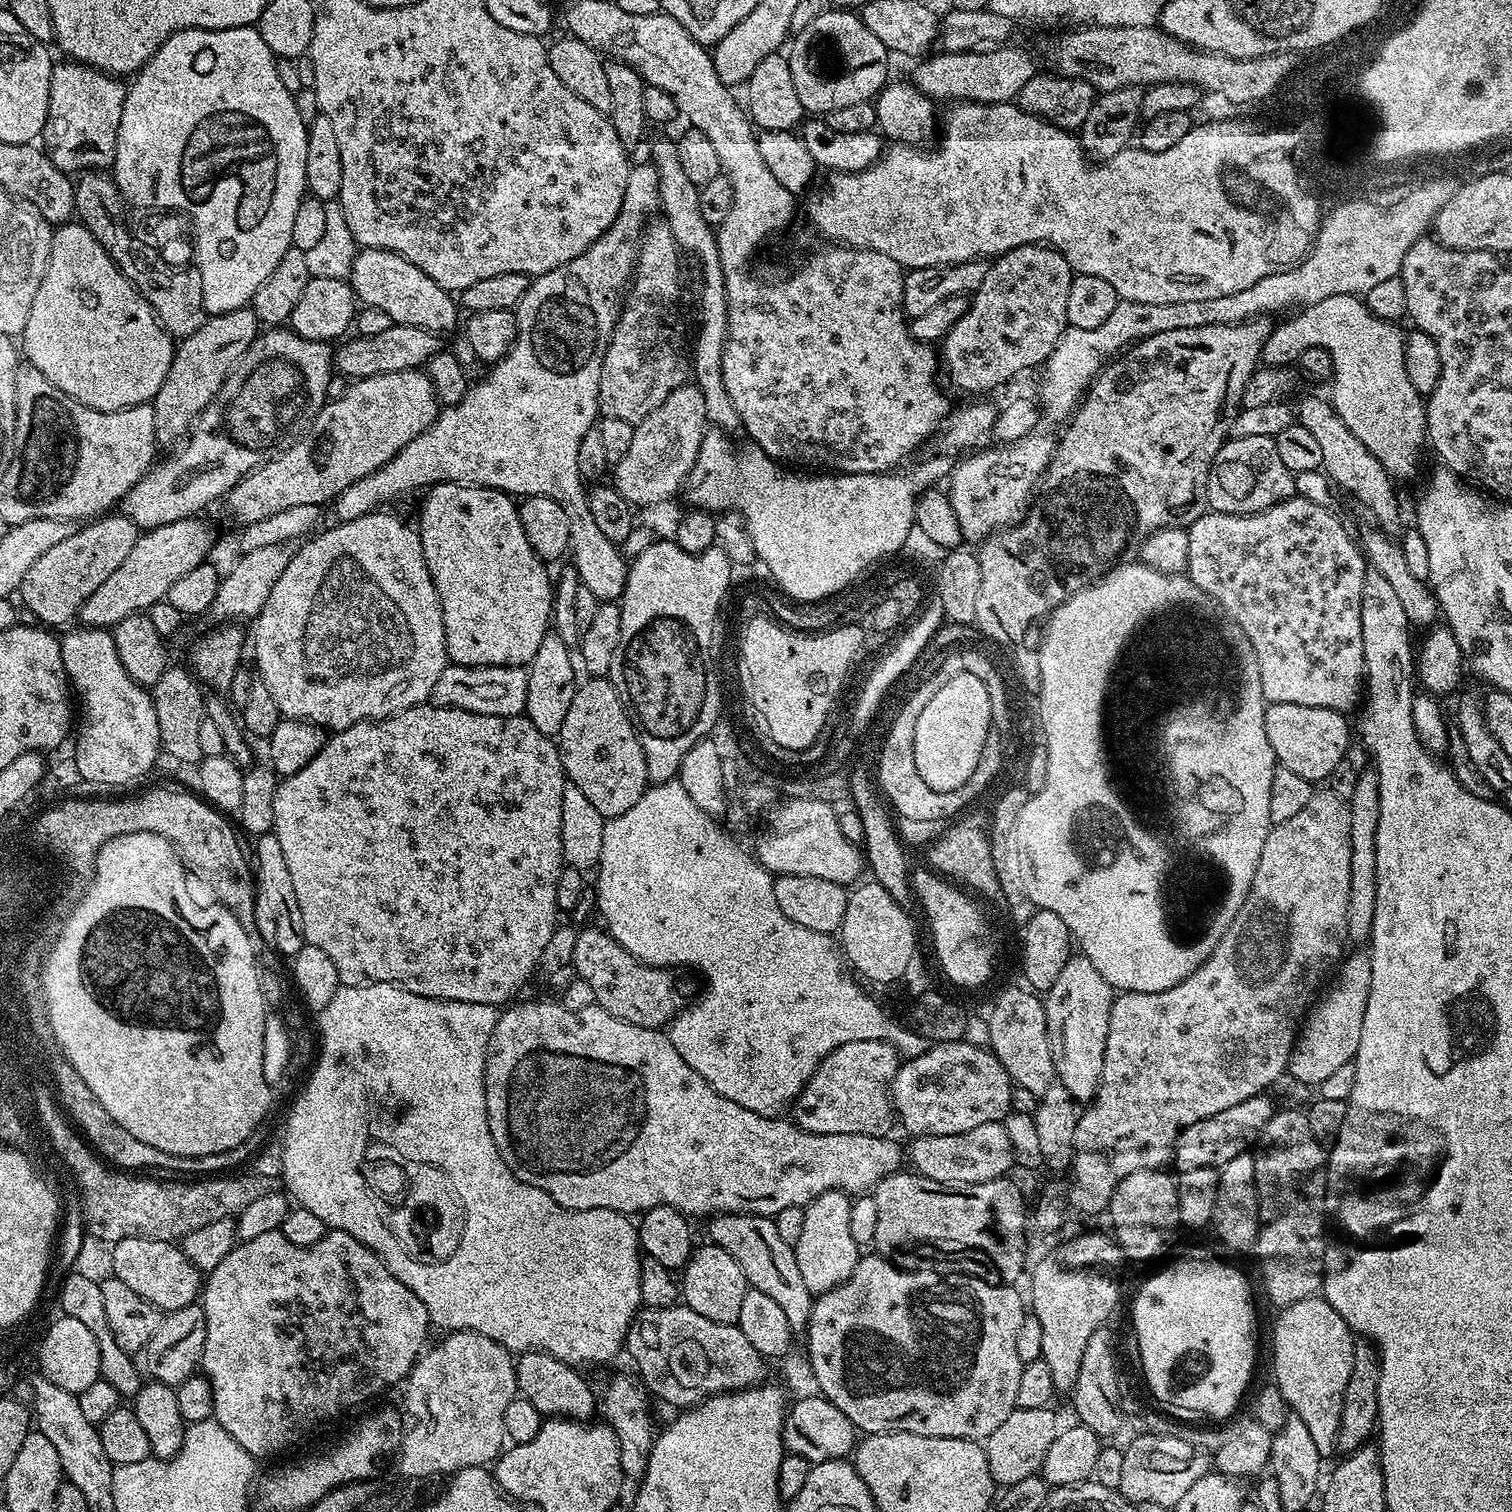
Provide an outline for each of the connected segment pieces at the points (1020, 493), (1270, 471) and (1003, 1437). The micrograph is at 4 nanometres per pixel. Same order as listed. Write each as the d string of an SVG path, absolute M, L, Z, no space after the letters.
M1037 430L1026 434L1026 438L1018 438L1018 442L997 443L992 446L996 448L965 455L965 460L953 467L946 481L946 495L954 506L954 514L958 514L958 526L965 541L983 542L993 532L1018 524L1028 515L1033 503L1032 490L1041 483L1056 446L1055 439Z
M1238 436L1224 441L1208 472L1208 506L1213 512L1258 514L1297 495L1297 477L1278 458L1278 446L1271 436Z
M1051 1407L1017 1408L1006 1414L1005 1420L983 1441L986 1462L990 1466L992 1481L998 1486L1007 1486L1022 1482L1022 1478L1037 1475L1046 1458L1046 1450L1050 1450L1050 1442L1054 1442L1058 1431L1056 1416Z

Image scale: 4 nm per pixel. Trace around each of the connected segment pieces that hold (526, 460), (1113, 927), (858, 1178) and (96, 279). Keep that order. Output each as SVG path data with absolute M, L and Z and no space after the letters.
M644 162L644 164L633 163L628 169L626 194L622 198L622 210L618 214L618 218L614 218L612 225L585 252L578 254L578 258L574 258L570 262L566 262L546 274L535 277L529 283L526 294L514 309L516 313L516 337L514 338L512 347L508 350L508 355L491 365L487 369L488 377L485 380L478 381L473 388L471 385L457 404L441 407L437 411L436 421L426 430L422 430L422 434L418 434L418 438L414 438L414 442L406 442L406 446L402 446L402 450L398 454L394 454L394 458L390 458L390 462L386 462L378 470L374 470L374 474L370 474L366 478L358 478L358 482L346 486L346 490L342 490L342 494L337 496L334 501L334 507L336 507L335 519L339 523L345 524L354 518L362 518L366 514L377 511L381 506L387 505L384 504L387 500L396 500L399 496L406 495L407 492L412 491L414 488L424 490L434 484L469 484L470 486L478 486L479 488L496 488L500 492L508 493L513 498L549 496L559 502L562 510L566 510L566 518L570 518L570 534L572 535L570 557L572 556L573 562L576 563L574 565L574 571L582 587L590 590L590 594L594 594L594 598L601 602L619 601L626 586L629 561L627 559L624 560L623 554L620 553L621 549L613 544L610 538L606 538L606 534L602 534L602 530L598 530L598 526L594 522L594 514L590 514L586 487L584 488L584 480L580 477L580 447L584 444L584 435L587 432L589 435L593 431L594 425L598 420L598 413L600 412L602 362L608 349L608 343L612 340L612 335L616 329L616 320L620 316L622 307L622 297L625 295L626 289L629 287L636 270L636 256L640 253L640 237L646 231L646 225L653 215L651 212L653 211L655 213L659 207L660 191L658 190L658 174L656 173L655 166L651 162Z
M1124 562L1113 567L1105 576L1108 576L1105 580L1100 580L1097 584L1082 589L1081 592L1079 590L1073 591L1068 599L1063 604L1058 605L1049 615L1046 627L1043 629L1038 649L1041 674L1041 686L1038 691L1038 698L1040 698L1040 702L1038 701L1038 728L1044 731L1041 732L1042 739L1046 742L1046 750L1048 751L1046 786L1042 786L1042 790L1029 795L1028 801L1022 806L1022 810L1016 818L1014 835L1020 851L1020 873L1024 875L1026 894L1033 899L1035 907L1050 910L1054 914L1058 914L1058 918L1062 918L1062 922L1066 922L1075 947L1086 958L1090 958L1090 962L1094 962L1098 974L1102 974L1102 978L1106 978L1106 982L1110 982L1110 986L1114 990L1120 992L1161 992L1162 990L1170 990L1170 986L1178 986L1178 982L1185 980L1202 961L1207 960L1208 955L1222 938L1222 934L1226 934L1226 930L1232 924L1232 919L1238 914L1242 902L1248 896L1250 886L1254 882L1254 870L1258 870L1258 858L1262 858L1262 846L1273 825L1270 818L1270 782L1274 782L1274 774L1278 765L1274 750L1270 750L1270 738L1266 738L1266 701L1262 694L1262 678L1258 674L1258 662L1254 658L1254 650L1250 646L1246 634L1242 634L1238 625L1233 620L1229 620L1209 596L1202 590L1198 590L1198 586L1194 586L1194 582L1188 579L1187 575L1171 576L1165 572L1148 568L1139 562L1133 562L1133 564Z
M528 1000L525 1004L515 1004L500 1012L498 1022L490 1034L484 1063L484 1089L490 1134L508 1169L522 1182L538 1186L538 1190L546 1190L546 1194L550 1194L554 1202L558 1202L558 1206L570 1210L614 1210L625 1214L643 1214L654 1206L670 1206L689 1218L708 1218L713 1214L725 1212L775 1218L778 1210L786 1210L786 1206L804 1208L816 1196L827 1192L871 1193L876 1184L882 1182L882 1178L901 1171L905 1163L905 1149L899 1148L888 1136L804 1132L791 1119L754 1114L754 1110L746 1110L746 1106L738 1106L738 1102L730 1102L730 1098L722 1098L722 1094L715 1092L706 1082L706 1078L698 1074L698 1070L686 1066L682 1054L674 1050L667 1031L631 1024L622 1018L611 1016L605 1008L599 1006L570 1010L561 1002L551 1004L548 1000Z
M65 222L59 225L52 233L46 274L42 278L42 286L38 286L38 294L34 294L34 302L30 306L30 318L26 318L26 326L22 333L22 352L27 363L37 368L51 384L58 386L58 390L62 390L67 396L72 396L78 402L99 412L119 412L122 408L132 408L136 404L147 404L154 400L159 387L166 378L166 370L170 370L173 351L173 337L165 332L160 321L156 319L152 307L146 302L146 298L142 298L140 291L120 273L118 266L112 261L110 254L106 254L103 246L96 241L94 234L90 234L90 230L86 230L86 226L79 222Z

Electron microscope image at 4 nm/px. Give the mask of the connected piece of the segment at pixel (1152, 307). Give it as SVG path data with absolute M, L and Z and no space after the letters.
M1295 266L1281 269L1274 275L1267 275L1249 289L1238 291L1237 294L1201 301L1148 303L1119 299L1114 306L1113 313L1100 326L1091 330L1083 330L1082 327L1068 325L1042 370L1044 378L1040 382L1040 396L1038 395L1041 419L1045 423L1047 421L1065 423L1079 407L1082 397L1092 380L1099 375L1104 363L1135 342L1168 330L1237 324L1243 320L1255 319L1261 314L1273 314L1272 312L1276 310L1297 307L1296 301L1292 300L1292 280L1288 280L1288 276L1296 276Z

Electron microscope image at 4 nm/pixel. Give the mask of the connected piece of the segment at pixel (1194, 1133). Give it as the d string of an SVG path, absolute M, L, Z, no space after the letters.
M1261 1094L1254 1098L1246 1098L1246 1102L1238 1102L1238 1106L1230 1106L1230 1110L1222 1110L1222 1114L1214 1114L1202 1122L1194 1122L1194 1126L1184 1129L1176 1139L1174 1164L1180 1172L1198 1170L1199 1168L1219 1169L1230 1158L1238 1158L1238 1154L1249 1151L1260 1138L1260 1132L1270 1122L1274 1111L1271 1095Z

